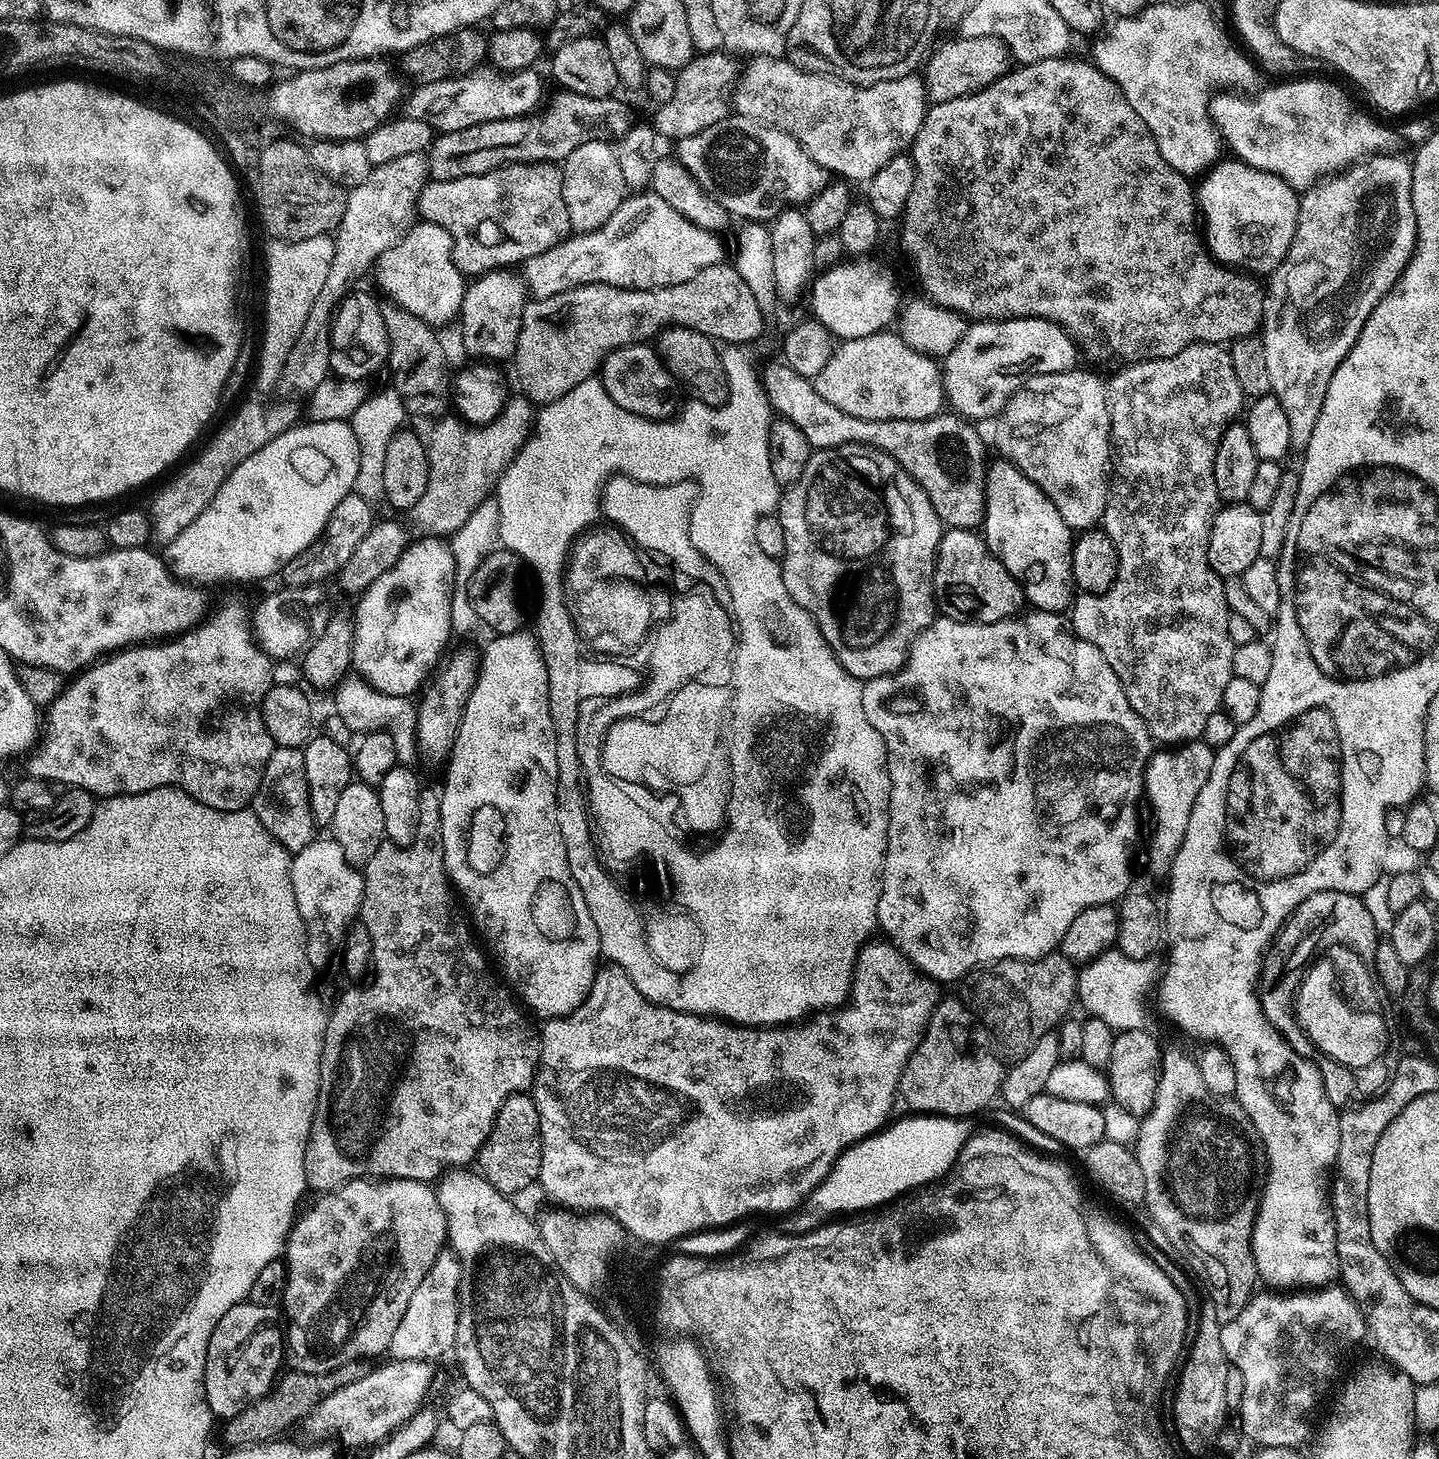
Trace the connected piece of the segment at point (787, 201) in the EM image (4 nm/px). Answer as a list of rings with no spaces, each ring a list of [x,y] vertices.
[[[729,114],[722,122],[714,122],[714,126],[682,138],[675,148],[680,165],[696,179],[706,195],[725,208],[729,217],[741,216],[739,219],[744,222],[772,222],[784,209],[807,204],[830,180],[830,173],[820,168],[790,134],[741,114]]]

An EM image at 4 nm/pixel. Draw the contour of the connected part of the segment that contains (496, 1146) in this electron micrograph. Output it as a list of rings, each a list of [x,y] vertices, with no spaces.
[[[516,1093],[503,1103],[496,1116],[493,1135],[480,1149],[480,1174],[500,1193],[507,1196],[526,1189],[540,1177],[541,1130],[537,1106],[527,1093]]]

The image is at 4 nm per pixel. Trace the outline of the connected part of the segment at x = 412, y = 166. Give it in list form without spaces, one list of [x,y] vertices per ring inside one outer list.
[[[423,152],[405,154],[403,158],[394,158],[394,162],[375,165],[370,178],[366,178],[362,186],[348,192],[346,214],[342,214],[342,222],[334,233],[336,245],[334,262],[330,262],[330,274],[326,276],[326,283],[314,306],[310,306],[310,318],[306,318],[306,326],[302,334],[298,334],[298,342],[294,342],[290,354],[286,354],[286,362],[276,378],[275,391],[280,391],[284,396],[306,398],[318,382],[329,379],[332,366],[330,329],[336,307],[349,295],[353,287],[351,284],[367,272],[369,275],[376,259],[398,243],[417,223],[420,195],[429,179],[429,157]]]

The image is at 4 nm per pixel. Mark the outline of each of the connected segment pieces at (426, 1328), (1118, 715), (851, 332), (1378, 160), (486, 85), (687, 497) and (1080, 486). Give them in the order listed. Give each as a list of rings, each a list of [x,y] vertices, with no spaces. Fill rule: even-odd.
[[[442,1251],[438,1254],[438,1258],[434,1258],[434,1266],[430,1266],[426,1278],[422,1278],[422,1282],[418,1282],[418,1290],[414,1290],[410,1302],[406,1305],[406,1314],[402,1314],[402,1322],[398,1322],[398,1327],[394,1330],[394,1338],[388,1347],[392,1360],[427,1360],[436,1362],[439,1356],[444,1356],[447,1352],[449,1355],[455,1349],[456,1331],[458,1330],[460,1311],[462,1309],[462,1302],[460,1302],[460,1272],[462,1276],[460,1258],[454,1251]]]
[[[1039,610],[1029,611],[1010,620],[999,620],[989,624],[979,624],[978,622],[962,622],[943,614],[937,615],[931,626],[922,630],[918,638],[908,649],[908,661],[900,671],[892,676],[879,676],[873,680],[863,681],[862,690],[862,711],[866,713],[866,722],[882,734],[882,742],[886,746],[888,755],[888,773],[890,774],[890,810],[888,811],[888,841],[884,847],[884,868],[880,871],[880,897],[878,898],[878,914],[876,922],[879,931],[885,932],[887,939],[901,952],[907,960],[911,961],[917,970],[923,975],[931,976],[937,982],[943,980],[960,980],[983,968],[985,964],[993,964],[995,960],[1037,960],[1043,956],[1048,956],[1051,952],[1057,951],[1066,938],[1066,930],[1070,930],[1070,922],[1082,914],[1090,906],[1099,904],[1110,904],[1119,901],[1128,895],[1132,876],[1130,874],[1130,850],[1124,845],[1124,816],[1122,812],[1126,806],[1139,801],[1143,791],[1143,770],[1148,764],[1148,759],[1154,751],[1154,741],[1148,728],[1144,724],[1144,719],[1134,711],[1122,686],[1118,682],[1118,674],[1110,670],[1110,662],[1102,658],[1102,654],[1090,642],[1086,642],[1075,632],[1066,627],[1066,620],[1059,612],[1042,612]]]
[[[848,258],[833,268],[825,268],[811,281],[810,294],[812,292],[812,312],[811,315],[826,330],[832,332],[833,337],[841,341],[853,340],[854,338],[866,338],[875,332],[885,331],[888,324],[897,319],[902,308],[900,302],[900,284],[896,281],[896,276],[884,264],[879,264],[872,258]]]
[[[1373,154],[1355,164],[1329,175],[1327,179],[1318,184],[1313,184],[1300,196],[1300,209],[1298,222],[1294,230],[1294,238],[1290,250],[1283,262],[1267,277],[1268,288],[1264,292],[1264,318],[1262,321],[1262,339],[1266,346],[1266,363],[1270,373],[1271,395],[1282,402],[1286,410],[1286,418],[1290,421],[1290,438],[1292,448],[1303,450],[1310,442],[1310,434],[1314,434],[1314,422],[1318,422],[1318,414],[1322,414],[1322,402],[1326,402],[1326,390],[1330,386],[1330,378],[1334,378],[1334,370],[1338,370],[1340,363],[1347,358],[1354,342],[1358,342],[1358,334],[1362,334],[1362,326],[1366,326],[1366,318],[1382,302],[1386,293],[1396,287],[1404,267],[1412,259],[1412,252],[1416,249],[1416,215],[1412,201],[1412,162],[1406,155],[1401,154]]]
[[[481,66],[465,76],[451,76],[416,88],[408,100],[406,114],[426,122],[440,134],[466,130],[482,122],[531,116],[544,100],[544,84],[536,70],[502,72],[492,66]]]
[[[624,468],[604,472],[606,482],[598,489],[598,503],[593,517],[608,528],[628,528],[630,536],[638,540],[692,540],[693,519],[696,507],[703,497],[701,476],[688,472],[688,477],[674,479],[640,480]]]
[[[1073,370],[1071,372],[1059,372],[1058,374],[1042,374],[1041,376],[1032,376],[1024,386],[1006,402],[1006,406],[1001,410],[996,424],[996,448],[1003,459],[1009,460],[1014,466],[1018,466],[1018,470],[1022,470],[1022,474],[1026,474],[1026,478],[1030,478],[1030,482],[1034,482],[1034,486],[1038,486],[1042,490],[1042,494],[1046,494],[1046,498],[1050,498],[1050,502],[1054,502],[1054,506],[1058,510],[1058,514],[1062,514],[1062,522],[1066,522],[1066,526],[1073,530],[1083,530],[1086,528],[1097,527],[1103,521],[1104,507],[1106,506],[1106,498],[1108,497],[1108,485],[1110,483],[1110,471],[1108,472],[1108,460],[1113,459],[1114,449],[1112,447],[1112,423],[1110,422],[1110,414],[1108,413],[1108,385],[1102,379],[1099,380],[1092,372],[1080,372],[1081,370]]]

